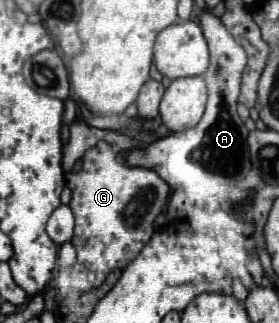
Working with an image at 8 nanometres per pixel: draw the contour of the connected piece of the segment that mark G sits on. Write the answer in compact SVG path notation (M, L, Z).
M104 140L82 156L80 172L66 174L66 186L72 190L70 210L76 218L72 244L78 258L72 266L72 288L88 292L100 286L108 272L124 268L146 246L154 232L154 218L168 202L170 186L150 168L128 166L126 156L114 152Z

